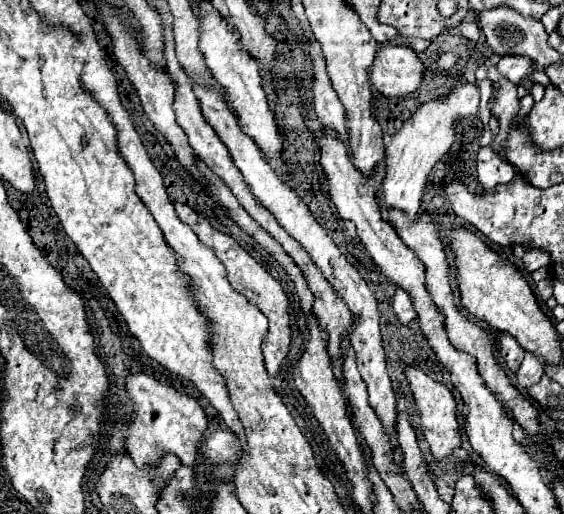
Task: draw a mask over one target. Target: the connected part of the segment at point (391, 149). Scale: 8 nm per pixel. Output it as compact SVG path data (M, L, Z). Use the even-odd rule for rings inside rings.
M458 80L444 98L436 98L432 102L422 104L416 114L404 124L404 128L392 136L386 144L386 178L382 186L382 200L380 206L384 208L400 208L414 218L420 210L420 198L428 184L428 174L432 172L434 164L440 162L450 150L456 140L456 124L460 118L472 116L478 112L480 104L480 88L470 82Z

